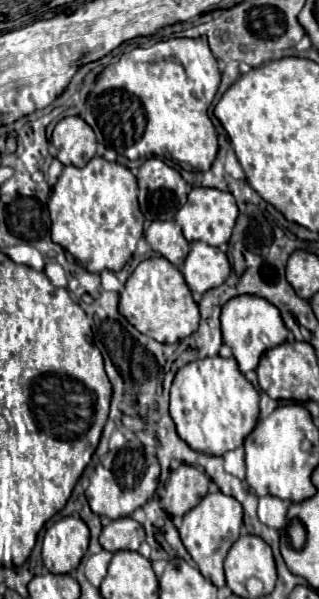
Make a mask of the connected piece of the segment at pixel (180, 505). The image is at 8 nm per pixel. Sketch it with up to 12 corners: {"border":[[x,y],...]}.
{"border":[[181,464],[164,484],[160,507],[183,516],[207,494],[203,470]]}

